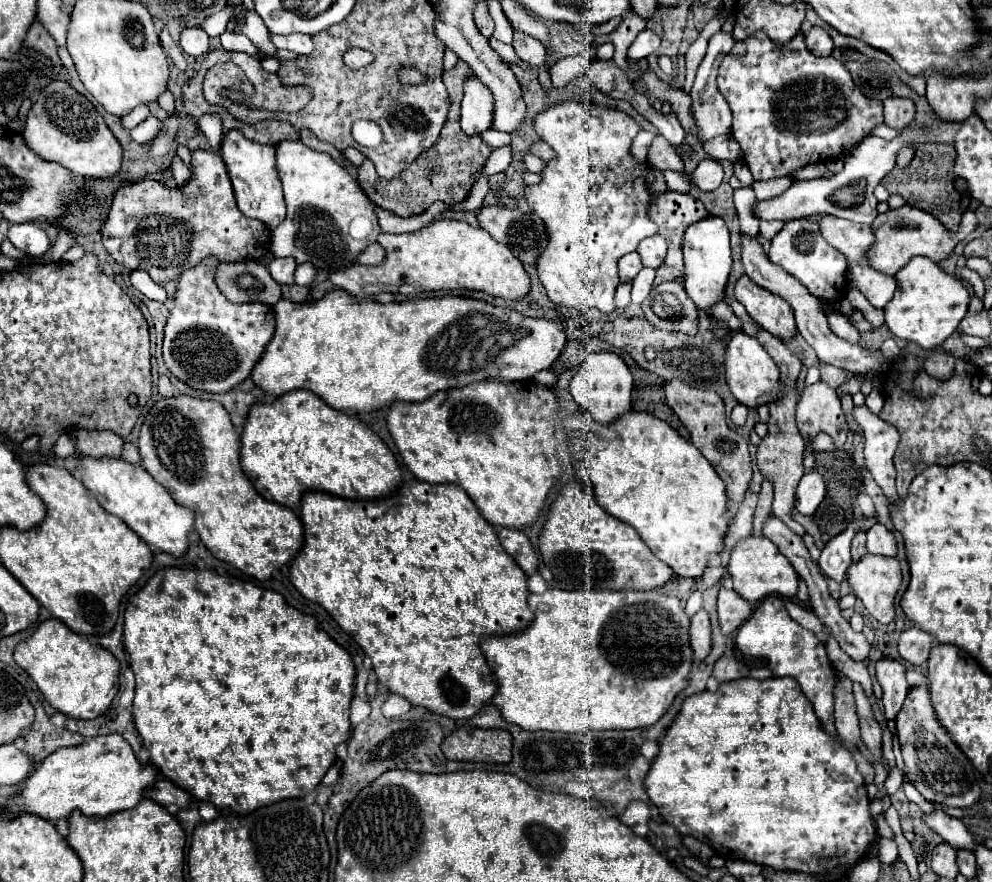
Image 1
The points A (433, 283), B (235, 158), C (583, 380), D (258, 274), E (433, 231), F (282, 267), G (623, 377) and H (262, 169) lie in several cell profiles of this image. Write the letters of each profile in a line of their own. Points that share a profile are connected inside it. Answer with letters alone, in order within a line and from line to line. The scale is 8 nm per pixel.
A E
B H
C G
D
F

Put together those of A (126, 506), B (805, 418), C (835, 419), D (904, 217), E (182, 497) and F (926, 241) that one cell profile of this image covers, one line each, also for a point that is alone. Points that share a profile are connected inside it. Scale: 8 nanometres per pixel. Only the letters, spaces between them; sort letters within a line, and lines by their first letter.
A
B C
D F
E

